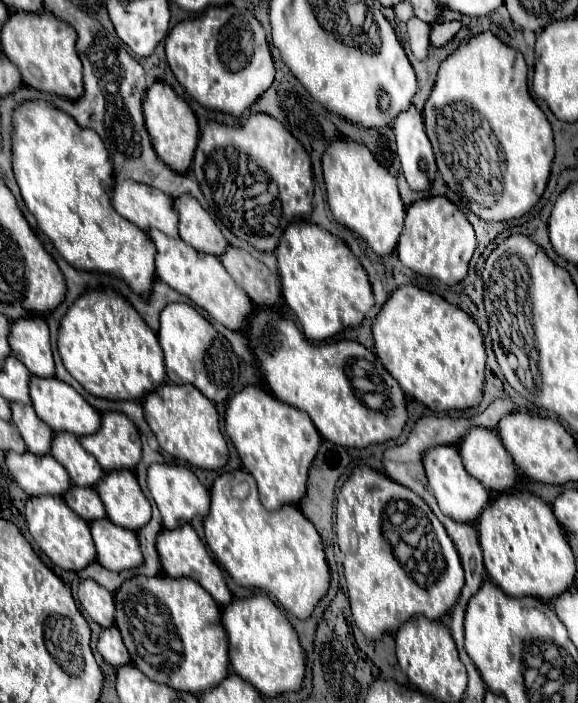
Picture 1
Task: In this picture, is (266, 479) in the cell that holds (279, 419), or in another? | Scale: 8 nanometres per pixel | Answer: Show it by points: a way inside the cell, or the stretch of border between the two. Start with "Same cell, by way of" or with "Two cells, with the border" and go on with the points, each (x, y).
Same cell, by way of (271, 471)

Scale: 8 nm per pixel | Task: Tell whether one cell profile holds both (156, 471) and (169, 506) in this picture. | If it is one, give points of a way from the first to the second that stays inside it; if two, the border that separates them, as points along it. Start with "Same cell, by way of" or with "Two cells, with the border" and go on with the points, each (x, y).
Same cell, by way of (167, 506)

